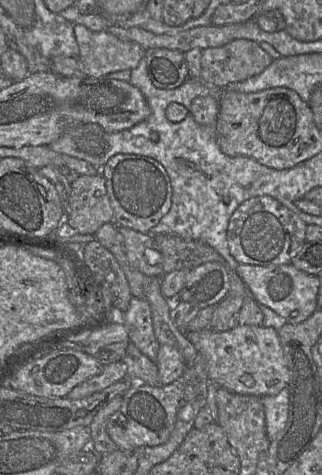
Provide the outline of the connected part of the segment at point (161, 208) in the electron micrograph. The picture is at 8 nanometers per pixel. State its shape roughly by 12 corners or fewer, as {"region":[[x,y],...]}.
{"region":[[116,154],[100,169],[114,223],[149,233],[172,185],[157,160]]}

